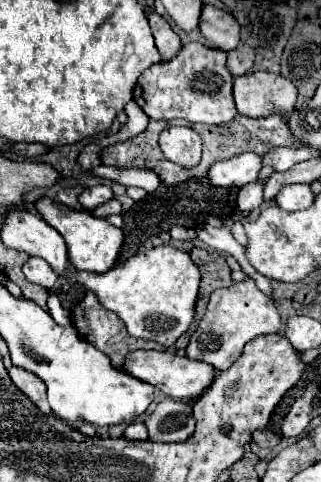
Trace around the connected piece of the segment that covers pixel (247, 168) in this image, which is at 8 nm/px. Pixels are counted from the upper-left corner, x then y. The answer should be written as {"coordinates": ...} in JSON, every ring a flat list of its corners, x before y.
{"coordinates":[[242,153,238,157,216,161,208,169,208,181,212,187,238,187,256,181,262,169,262,157,254,153]]}

